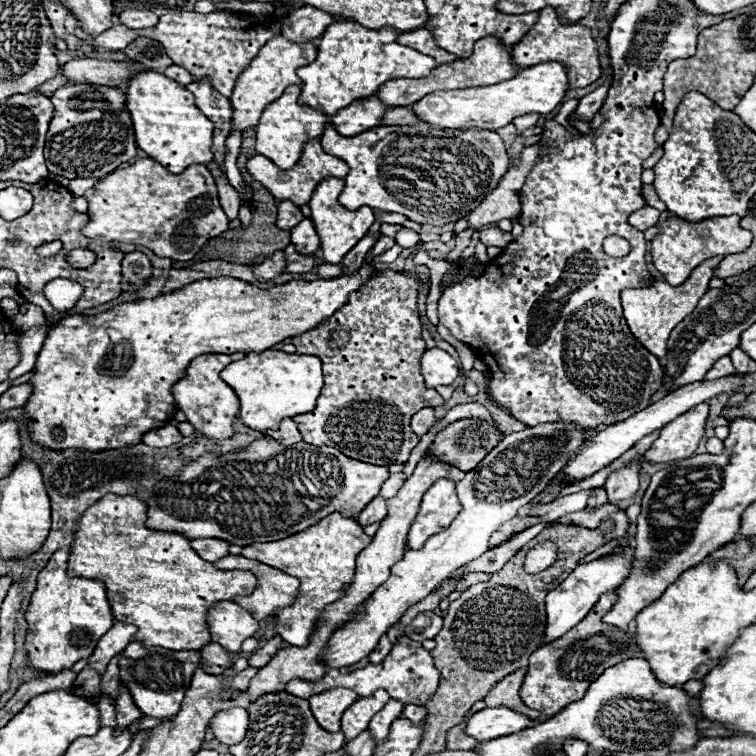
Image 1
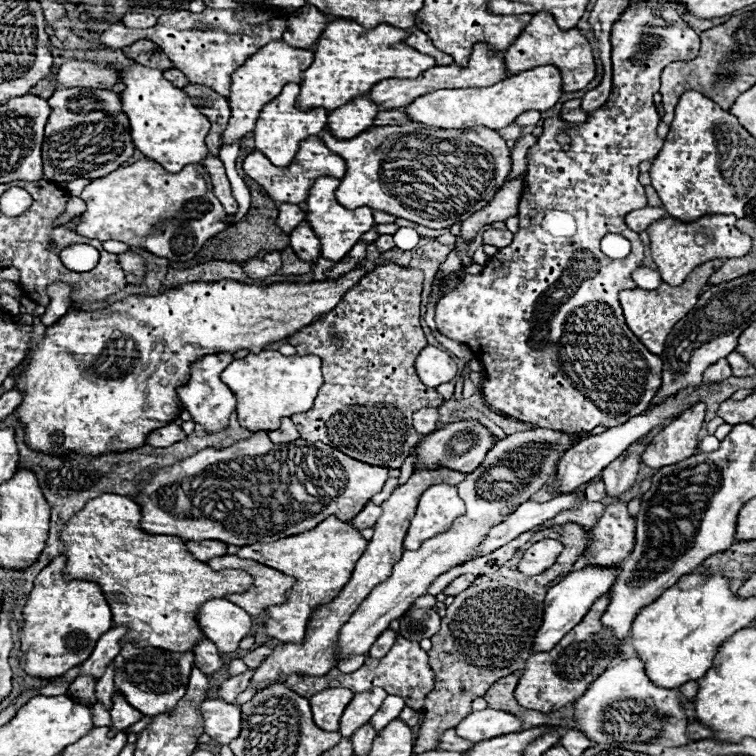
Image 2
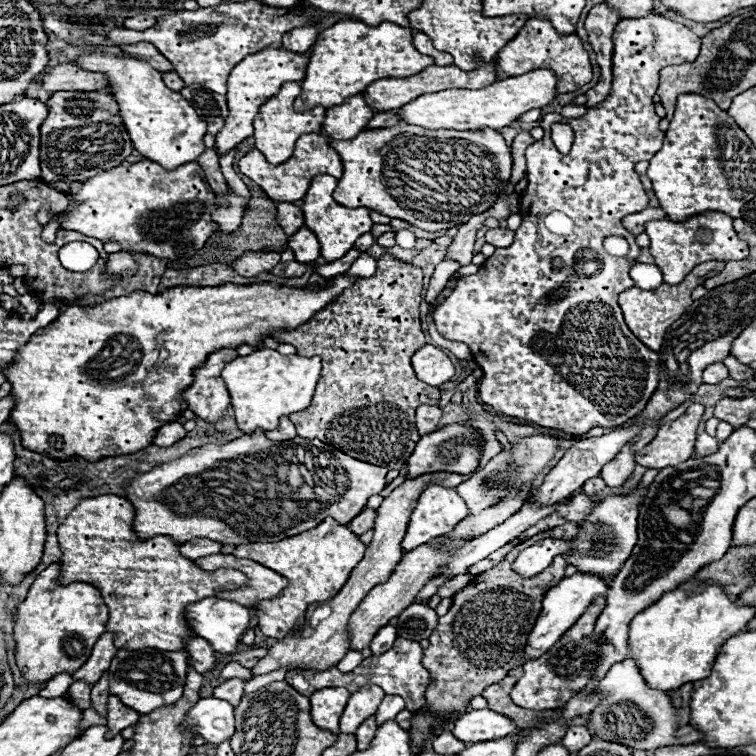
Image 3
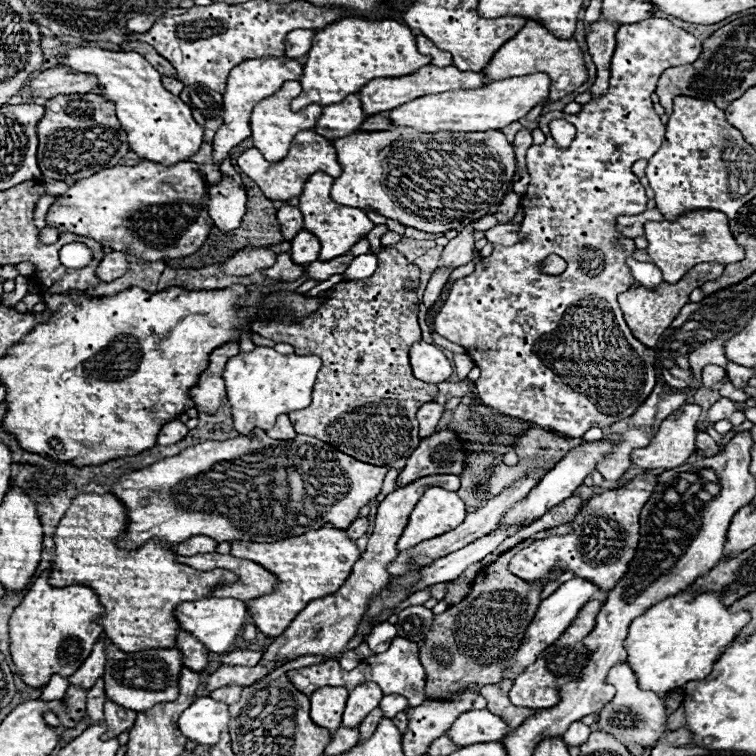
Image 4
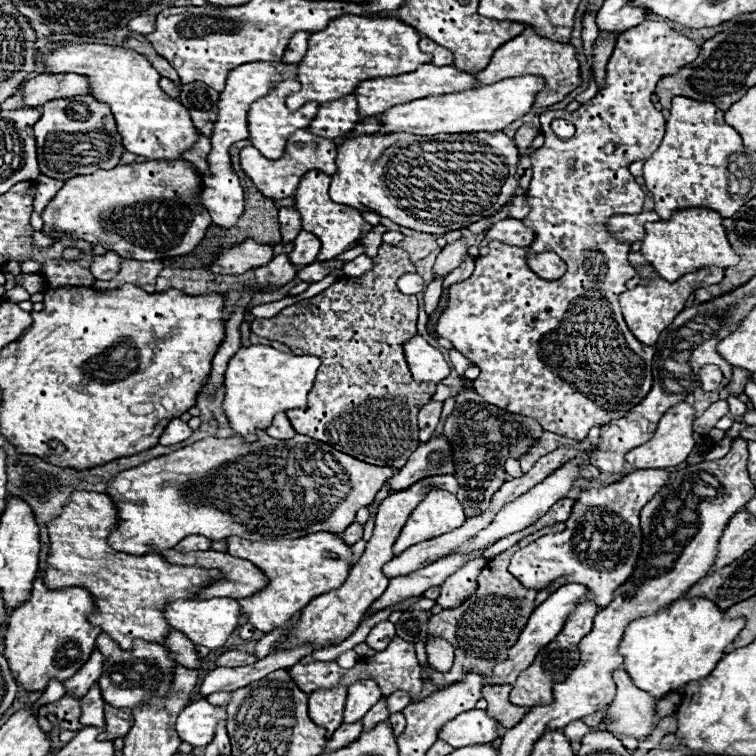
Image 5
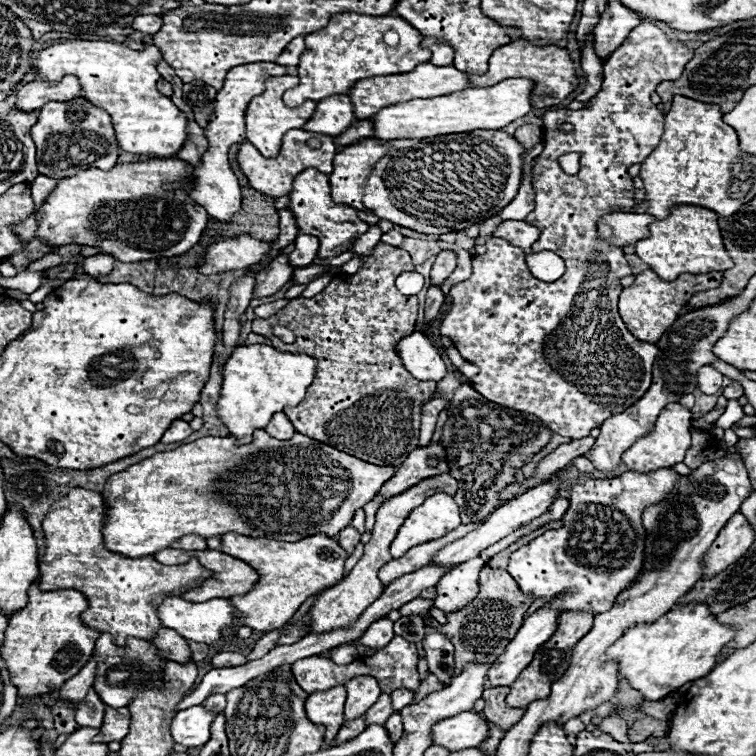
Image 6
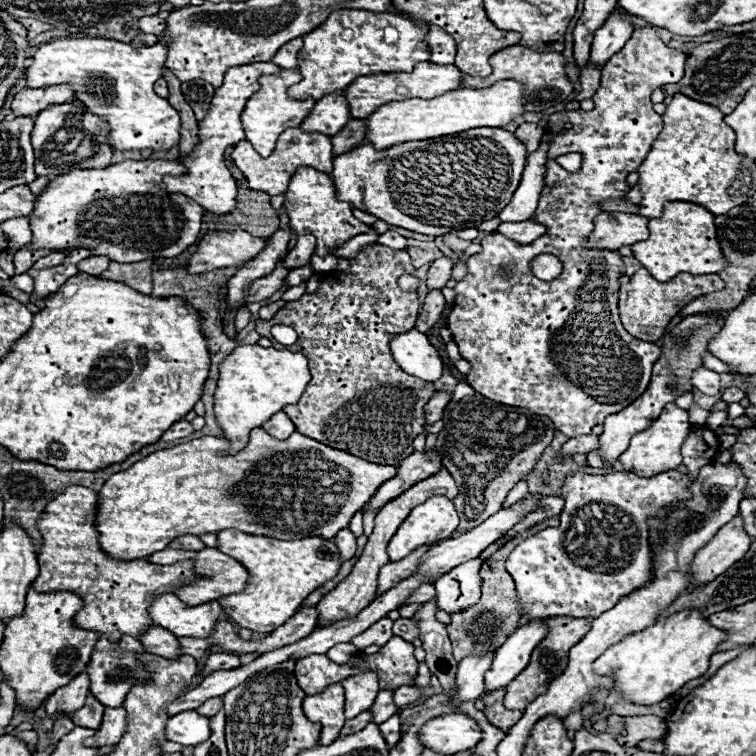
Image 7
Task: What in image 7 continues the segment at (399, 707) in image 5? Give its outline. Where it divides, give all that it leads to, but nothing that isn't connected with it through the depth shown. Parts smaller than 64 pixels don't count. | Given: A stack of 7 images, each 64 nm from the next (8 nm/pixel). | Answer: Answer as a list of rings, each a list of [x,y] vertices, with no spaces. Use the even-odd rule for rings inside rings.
[[[404,686],[404,688],[398,688],[394,692],[394,702],[396,702],[398,708],[402,708],[402,706],[416,702],[420,696],[422,696],[422,692],[416,686]]]

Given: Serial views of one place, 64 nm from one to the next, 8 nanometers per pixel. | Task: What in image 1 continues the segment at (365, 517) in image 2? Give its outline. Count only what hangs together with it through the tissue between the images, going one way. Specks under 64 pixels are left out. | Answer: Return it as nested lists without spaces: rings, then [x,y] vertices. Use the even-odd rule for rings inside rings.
[[[374,498],[358,516],[356,516],[356,520],[362,524],[362,526],[368,526],[368,524],[372,524],[372,522],[378,522],[378,520],[382,520],[384,516],[386,516],[386,512],[388,512],[388,508],[386,508],[386,498]]]

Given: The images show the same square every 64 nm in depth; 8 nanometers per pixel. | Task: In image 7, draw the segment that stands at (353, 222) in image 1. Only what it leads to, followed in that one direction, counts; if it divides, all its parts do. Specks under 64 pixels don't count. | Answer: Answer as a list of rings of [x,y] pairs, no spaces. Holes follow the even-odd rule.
[[[300,168],[300,172],[296,172],[292,176],[288,192],[286,192],[286,200],[284,200],[284,210],[290,216],[290,226],[296,234],[314,234],[316,236],[316,254],[318,256],[334,254],[334,250],[340,248],[344,242],[370,230],[368,224],[362,224],[360,220],[354,218],[352,206],[348,202],[336,200],[336,190],[334,190],[332,178],[328,174],[312,170],[312,168]]]

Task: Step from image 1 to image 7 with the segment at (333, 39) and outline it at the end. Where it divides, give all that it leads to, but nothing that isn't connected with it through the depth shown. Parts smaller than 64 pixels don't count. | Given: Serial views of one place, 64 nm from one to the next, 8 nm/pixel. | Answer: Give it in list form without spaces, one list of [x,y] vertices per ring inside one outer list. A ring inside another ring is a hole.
[[[336,10],[324,24],[304,36],[304,46],[298,54],[302,80],[288,88],[288,96],[294,100],[320,100],[326,94],[344,92],[360,76],[378,72],[412,72],[418,62],[430,60],[430,48],[424,42],[426,34],[426,26],[416,26],[402,14]]]

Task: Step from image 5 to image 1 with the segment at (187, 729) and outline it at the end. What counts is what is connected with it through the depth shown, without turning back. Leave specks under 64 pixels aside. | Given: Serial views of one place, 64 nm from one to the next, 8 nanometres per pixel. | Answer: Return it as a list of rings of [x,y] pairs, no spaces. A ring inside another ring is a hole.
[[[244,708],[220,710],[220,712],[216,712],[216,716],[210,722],[214,736],[222,744],[228,744],[228,746],[244,740],[248,724],[250,724],[250,716],[248,716],[248,710],[244,710]]]

